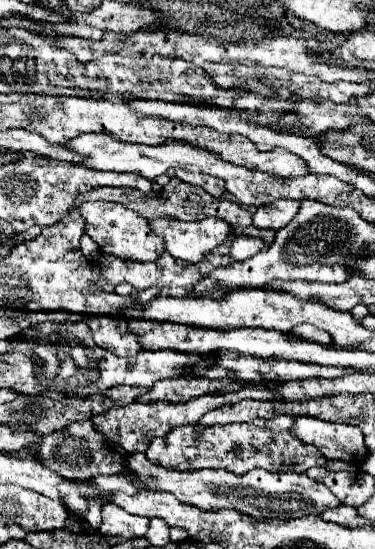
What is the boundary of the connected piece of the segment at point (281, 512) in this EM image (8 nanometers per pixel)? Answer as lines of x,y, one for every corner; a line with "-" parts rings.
131,454
127,462
129,474
115,474
115,476
97,476
87,478
81,482
65,480
57,486
59,496
65,500
65,506
77,514
85,516
87,512
87,498
105,496
109,492
171,492
177,496
179,502
191,504
209,512
217,512
223,508
237,510
241,514
247,514
255,520
293,520
297,516
319,516
323,508
337,508
341,502
335,494
329,492
327,486
311,480
307,474
295,474
295,472
263,472
263,470
251,470
243,476
235,476
227,470
193,470
193,472
179,472
161,468
159,464
151,464
145,454

